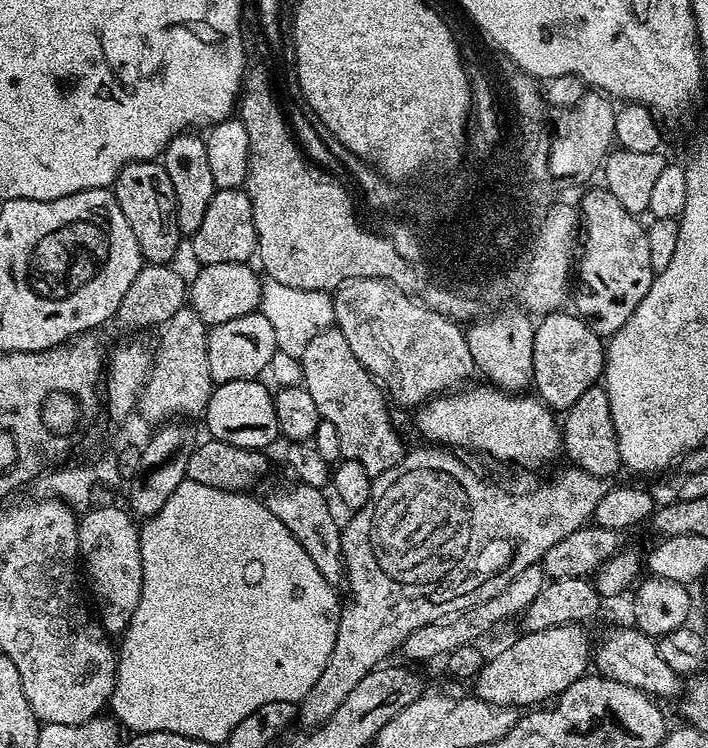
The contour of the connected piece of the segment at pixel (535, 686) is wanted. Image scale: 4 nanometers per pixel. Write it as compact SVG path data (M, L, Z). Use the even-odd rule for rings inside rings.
M567 624L550 630L520 634L509 648L501 650L500 656L493 660L491 657L484 669L476 675L476 699L503 708L524 710L529 706L543 705L559 696L589 671L590 644L588 648L588 636L584 630L581 625Z

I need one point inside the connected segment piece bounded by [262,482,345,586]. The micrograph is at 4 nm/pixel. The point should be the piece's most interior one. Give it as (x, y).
(304, 510)

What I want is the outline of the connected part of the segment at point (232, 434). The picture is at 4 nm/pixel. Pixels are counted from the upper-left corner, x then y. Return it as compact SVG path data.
M259 379L235 380L213 387L212 397L204 407L202 420L208 423L207 435L214 440L230 442L230 446L268 450L281 435L275 417L273 393Z

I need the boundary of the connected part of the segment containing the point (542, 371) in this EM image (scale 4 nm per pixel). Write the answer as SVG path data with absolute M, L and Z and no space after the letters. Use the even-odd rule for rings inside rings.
M561 310L551 312L536 324L534 334L534 374L532 382L534 392L553 410L567 410L574 406L586 390L597 387L604 374L604 357L606 355L605 341L594 330L588 328L588 323L571 311Z

